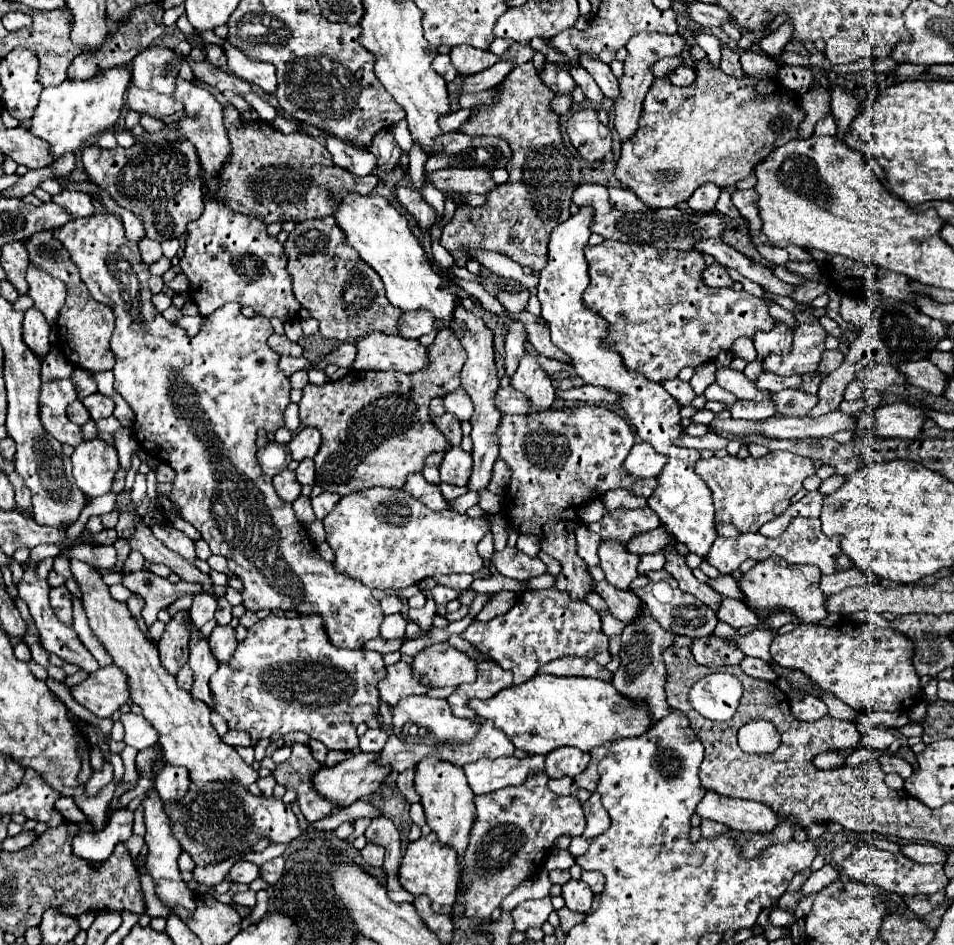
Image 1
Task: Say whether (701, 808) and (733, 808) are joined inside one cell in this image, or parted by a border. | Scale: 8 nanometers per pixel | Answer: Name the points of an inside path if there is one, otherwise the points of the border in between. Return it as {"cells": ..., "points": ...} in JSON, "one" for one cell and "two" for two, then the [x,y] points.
{"cells":"one","points":[[717,811]]}

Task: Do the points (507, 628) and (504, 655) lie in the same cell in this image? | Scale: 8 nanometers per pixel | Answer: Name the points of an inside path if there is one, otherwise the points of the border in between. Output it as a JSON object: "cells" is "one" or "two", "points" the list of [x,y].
{"cells":"one","points":[[497,644]]}

